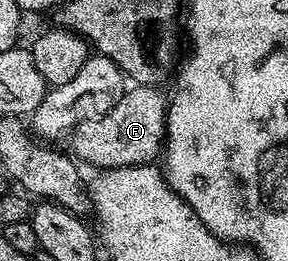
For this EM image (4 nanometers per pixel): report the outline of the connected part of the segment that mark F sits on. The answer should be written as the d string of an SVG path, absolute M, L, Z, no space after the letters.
M134 85L99 119L86 119L69 136L68 151L75 160L91 163L94 169L141 167L155 162L164 147L168 99L154 85Z

